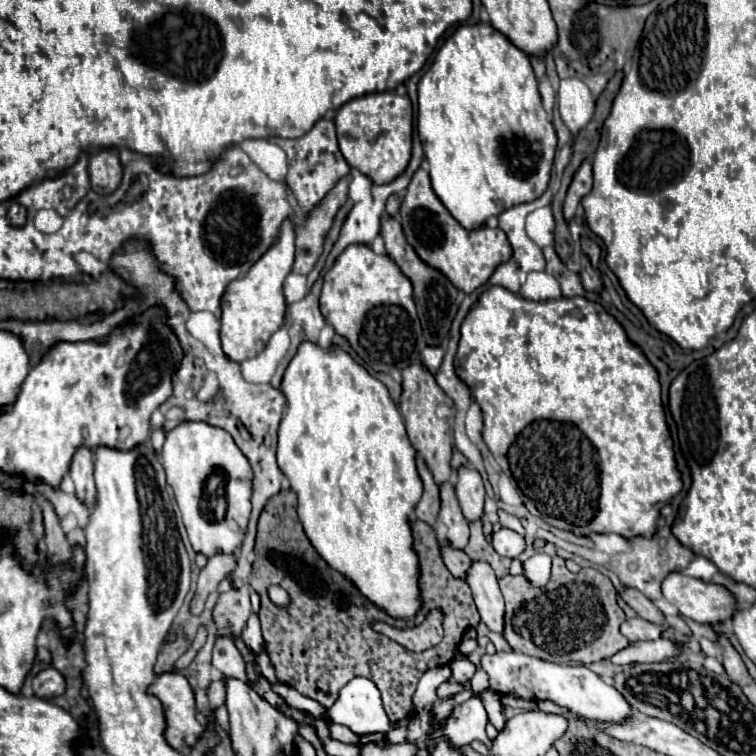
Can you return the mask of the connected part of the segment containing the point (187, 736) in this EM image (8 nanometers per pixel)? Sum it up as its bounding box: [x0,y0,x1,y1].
[148,672,202,750]

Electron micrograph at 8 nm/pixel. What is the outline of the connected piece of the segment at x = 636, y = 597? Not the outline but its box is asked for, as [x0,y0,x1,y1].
[618,588,664,624]

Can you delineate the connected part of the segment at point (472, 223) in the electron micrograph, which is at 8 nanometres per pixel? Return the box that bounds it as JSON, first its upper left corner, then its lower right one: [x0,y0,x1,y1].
[418,22,556,228]

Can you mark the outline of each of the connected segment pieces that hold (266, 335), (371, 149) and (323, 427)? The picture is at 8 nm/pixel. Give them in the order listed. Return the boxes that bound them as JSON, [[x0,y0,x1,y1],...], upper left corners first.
[[220,220,294,362],[334,92,412,184],[278,340,422,618]]

